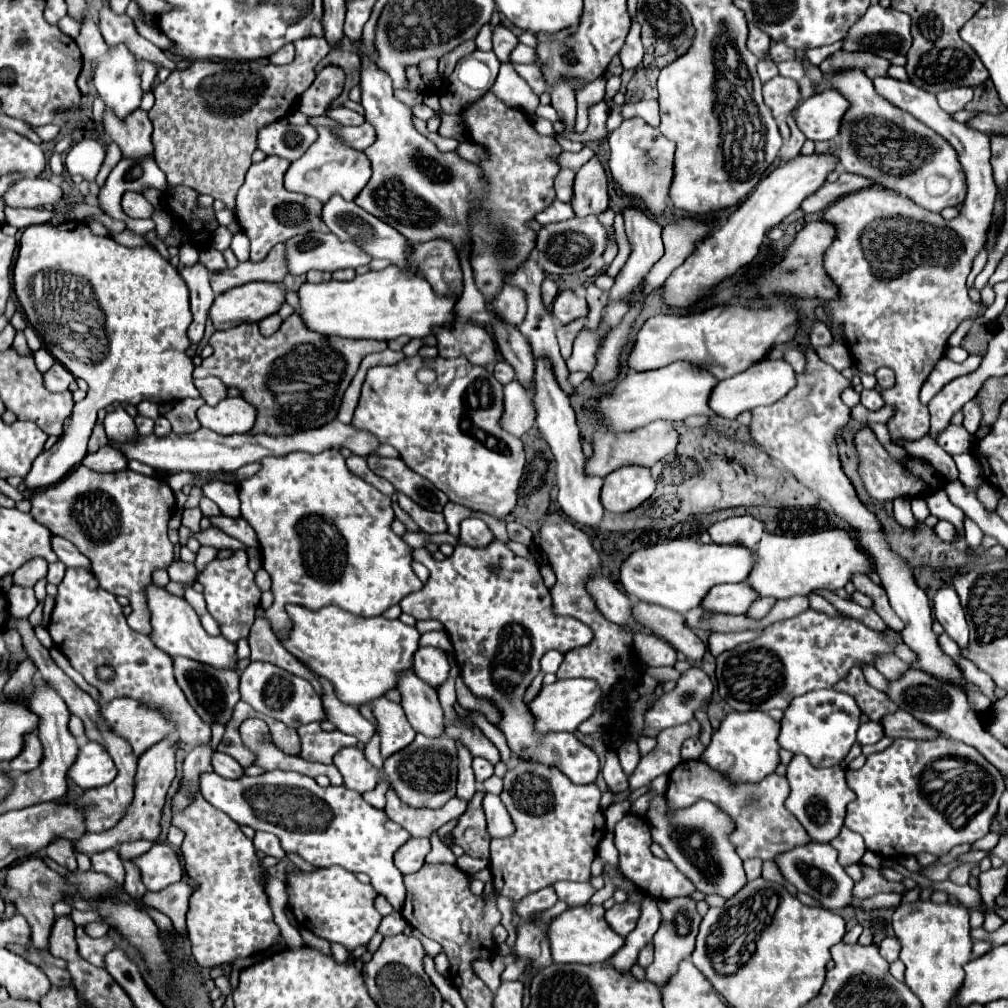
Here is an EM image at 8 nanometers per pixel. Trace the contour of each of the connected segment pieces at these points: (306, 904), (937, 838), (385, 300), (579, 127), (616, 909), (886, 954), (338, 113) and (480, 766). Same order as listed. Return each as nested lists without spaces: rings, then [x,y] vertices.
[[[341,866],[319,868],[313,874],[291,874],[287,880],[289,908],[297,914],[297,922],[329,942],[339,942],[351,954],[357,946],[367,944],[381,924],[381,914],[373,906],[377,892],[371,884],[361,884],[353,872]]]
[[[897,738],[883,752],[871,754],[863,768],[847,770],[847,780],[857,798],[847,806],[845,826],[861,834],[867,850],[879,854],[881,858],[915,856],[919,852],[943,856],[957,844],[973,844],[989,832],[999,798],[1005,792],[1003,774],[973,746],[951,738]]]
[[[387,266],[377,272],[371,270],[363,276],[355,276],[355,280],[351,282],[305,282],[301,284],[297,296],[297,314],[305,322],[307,330],[341,338],[423,338],[431,334],[433,326],[449,326],[453,320],[455,306],[455,298],[439,298],[423,276],[407,276],[397,266]]]
[[[607,76],[597,78],[597,80],[589,82],[583,90],[579,90],[579,94],[577,94],[577,124],[575,124],[577,134],[583,134],[587,130],[587,108],[591,104],[603,100],[605,82],[607,82]]]
[[[633,902],[615,904],[613,908],[609,908],[609,910],[605,912],[607,924],[609,924],[617,934],[623,934],[623,936],[627,936],[627,934],[635,928],[637,918],[639,918],[639,906],[633,904]]]
[[[885,938],[879,944],[879,954],[887,960],[887,962],[895,962],[899,956],[899,942],[895,938]]]
[[[331,108],[331,110],[327,110],[327,116],[337,120],[343,126],[361,126],[361,122],[365,122],[361,114],[353,112],[349,108]]]
[[[473,758],[473,772],[475,772],[475,780],[477,782],[483,782],[487,780],[491,774],[493,774],[493,764],[485,758]]]

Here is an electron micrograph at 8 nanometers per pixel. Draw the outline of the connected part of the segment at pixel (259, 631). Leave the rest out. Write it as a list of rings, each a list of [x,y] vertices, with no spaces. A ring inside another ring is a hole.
[[[259,616],[255,618],[253,626],[251,626],[251,634],[249,634],[249,646],[251,646],[251,660],[265,660],[265,662],[273,662],[297,676],[303,676],[311,682],[313,688],[321,695],[321,686],[318,678],[305,666],[301,664],[297,658],[293,658],[277,640],[275,632],[269,626],[269,620]]]

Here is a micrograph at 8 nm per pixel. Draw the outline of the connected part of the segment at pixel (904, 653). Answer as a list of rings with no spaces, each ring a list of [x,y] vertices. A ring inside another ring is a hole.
[[[901,642],[901,644],[895,644],[895,656],[899,656],[903,662],[907,662],[907,664],[913,664],[915,660],[917,660],[917,654],[905,644],[905,642]]]

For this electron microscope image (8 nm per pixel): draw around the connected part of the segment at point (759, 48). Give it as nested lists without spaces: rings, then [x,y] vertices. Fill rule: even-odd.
[[[749,24],[749,38],[747,38],[749,50],[761,58],[761,54],[767,52],[769,44],[771,44],[771,38],[763,30],[757,30],[753,24]]]

